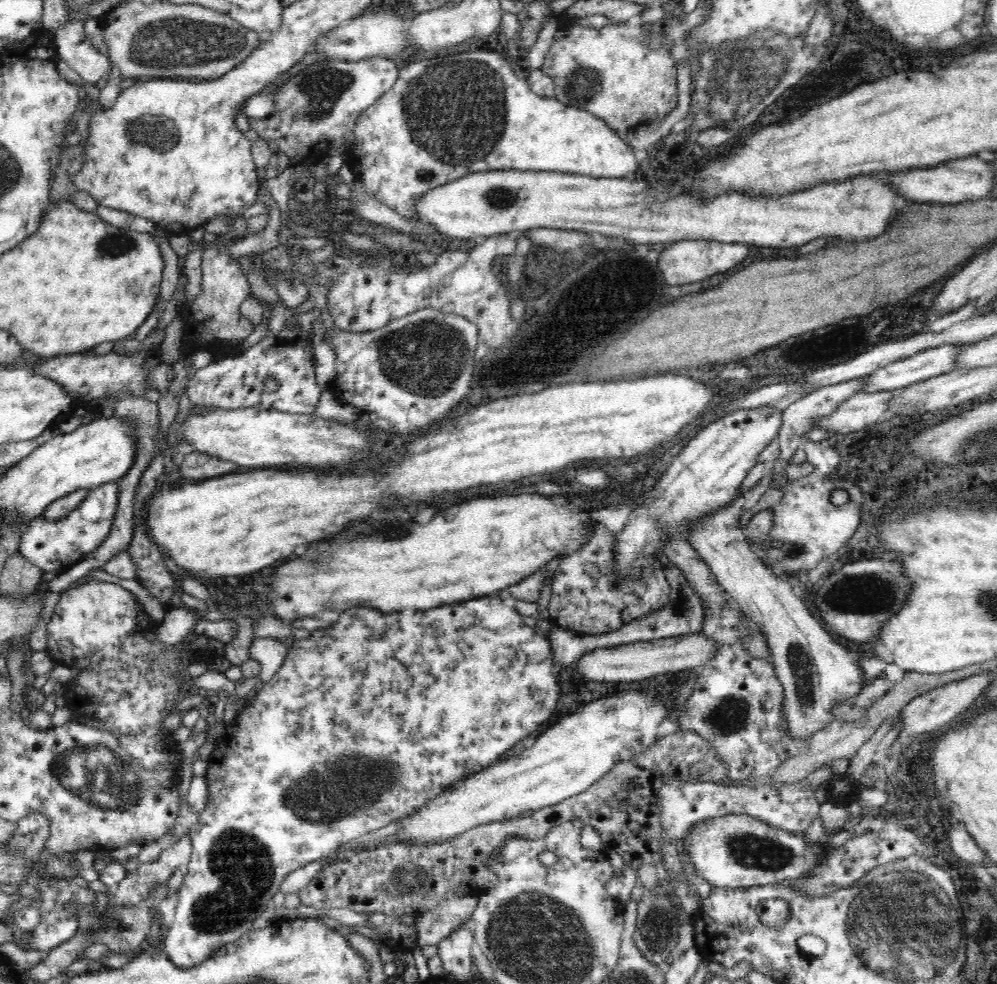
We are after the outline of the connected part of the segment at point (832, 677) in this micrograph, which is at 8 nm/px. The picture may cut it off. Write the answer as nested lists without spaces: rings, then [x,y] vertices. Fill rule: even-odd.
[[[766,464],[762,480],[748,493],[739,494],[734,503],[725,511],[706,514],[706,516],[702,516],[703,518],[700,521],[693,523],[689,527],[688,544],[692,545],[700,553],[700,557],[708,563],[708,567],[714,573],[716,580],[725,589],[725,592],[738,602],[740,610],[747,616],[747,620],[755,622],[759,630],[763,632],[763,636],[760,637],[767,642],[771,652],[771,665],[784,689],[783,719],[785,728],[787,728],[790,738],[804,740],[804,738],[809,738],[822,730],[826,724],[832,721],[832,718],[834,718],[832,708],[836,704],[840,704],[842,700],[843,702],[851,700],[864,688],[864,685],[862,685],[864,672],[860,665],[863,657],[854,658],[834,642],[830,633],[823,628],[818,620],[814,619],[801,598],[794,595],[792,585],[788,580],[776,574],[770,567],[766,567],[762,557],[758,557],[756,551],[750,547],[746,531],[740,528],[742,514],[746,510],[754,508],[758,504],[758,500],[771,488],[772,469],[769,464]]]

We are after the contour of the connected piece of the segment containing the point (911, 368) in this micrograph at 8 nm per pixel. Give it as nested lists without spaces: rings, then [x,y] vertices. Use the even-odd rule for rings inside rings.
[[[947,344],[922,350],[914,356],[886,364],[884,368],[864,376],[864,392],[893,391],[906,388],[914,382],[948,374],[956,368],[958,354],[960,354],[960,346]]]

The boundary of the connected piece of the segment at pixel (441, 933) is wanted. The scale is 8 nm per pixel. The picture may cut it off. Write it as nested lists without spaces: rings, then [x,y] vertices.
[[[464,896],[454,900],[442,900],[432,911],[417,918],[418,946],[439,946],[452,932],[458,931],[470,921],[478,906],[478,897]]]

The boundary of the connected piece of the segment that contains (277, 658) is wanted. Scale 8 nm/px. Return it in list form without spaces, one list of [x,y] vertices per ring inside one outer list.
[[[254,637],[250,643],[250,658],[261,664],[260,682],[266,684],[282,666],[287,652],[286,641],[274,637]]]

